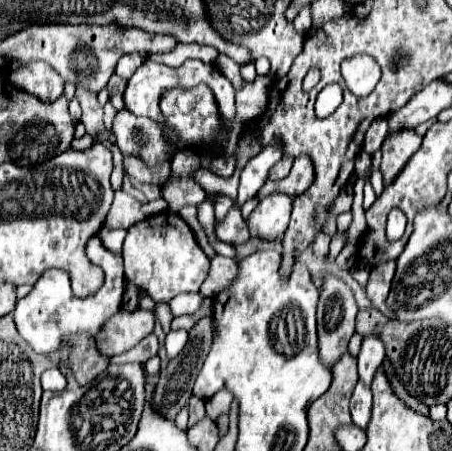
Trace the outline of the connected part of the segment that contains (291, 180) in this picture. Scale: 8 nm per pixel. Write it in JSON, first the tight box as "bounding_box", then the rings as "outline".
{"bounding_box":[258,156,314,198],"outline":[[[298,156],[294,160],[294,166],[290,170],[290,174],[278,182],[268,180],[262,190],[258,192],[260,198],[272,194],[272,192],[284,192],[288,196],[300,196],[302,192],[306,192],[306,188],[310,188],[310,184],[314,182],[314,166],[310,164],[308,156]]]}

